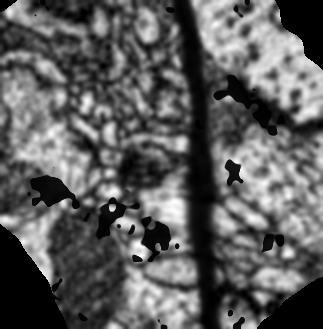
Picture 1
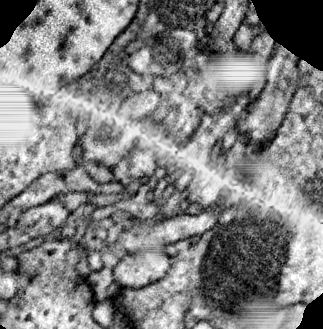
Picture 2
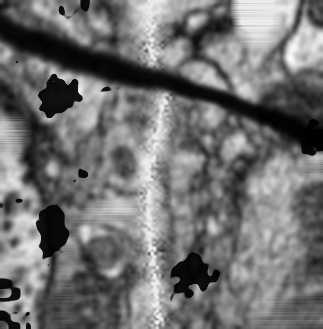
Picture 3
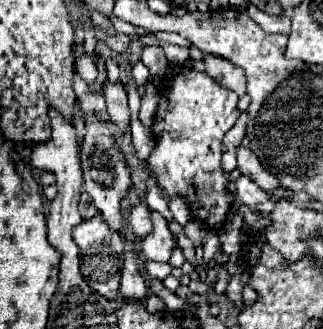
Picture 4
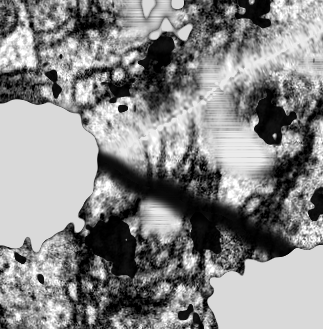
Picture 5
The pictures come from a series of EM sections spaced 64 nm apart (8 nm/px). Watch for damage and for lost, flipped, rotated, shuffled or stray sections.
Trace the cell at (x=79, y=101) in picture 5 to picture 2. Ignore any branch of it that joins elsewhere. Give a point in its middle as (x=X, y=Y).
(x=136, y=271)

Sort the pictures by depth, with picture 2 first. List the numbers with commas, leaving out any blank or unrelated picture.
2, 3, 1, 4, 5

